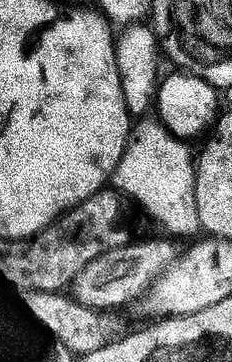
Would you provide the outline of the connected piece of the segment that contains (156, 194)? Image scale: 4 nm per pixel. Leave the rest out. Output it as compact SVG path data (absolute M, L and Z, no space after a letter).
M140 119L134 125L124 158L117 165L111 182L124 197L149 210L172 237L198 237L202 233L198 212L196 153L186 141L178 140L158 119Z

